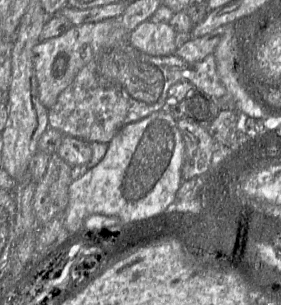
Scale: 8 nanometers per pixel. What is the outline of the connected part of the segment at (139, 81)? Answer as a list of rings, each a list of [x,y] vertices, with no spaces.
[[[125,42],[102,49],[79,71],[73,82],[59,95],[55,105],[48,109],[49,127],[88,143],[109,143],[124,126],[163,110],[169,88],[178,82],[191,83],[195,89],[209,95],[220,110],[235,110],[232,96],[219,79],[213,54],[200,61],[187,62],[176,54],[152,56]]]

